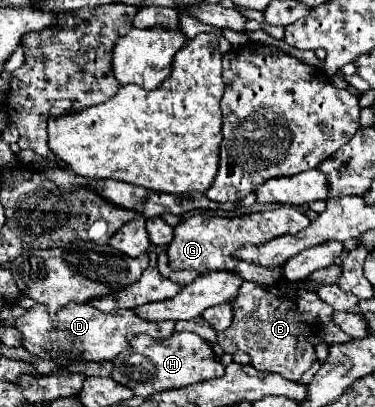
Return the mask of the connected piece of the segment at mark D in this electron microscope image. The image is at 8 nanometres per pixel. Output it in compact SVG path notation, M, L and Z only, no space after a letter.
M46 305L32 307L24 317L16 321L16 329L22 333L22 345L36 357L54 361L60 367L70 367L72 363L92 363L92 361L112 361L122 351L130 349L128 335L146 333L154 339L166 341L174 333L176 321L146 321L138 317L132 309L118 309L102 313L92 305L66 305L54 315Z

